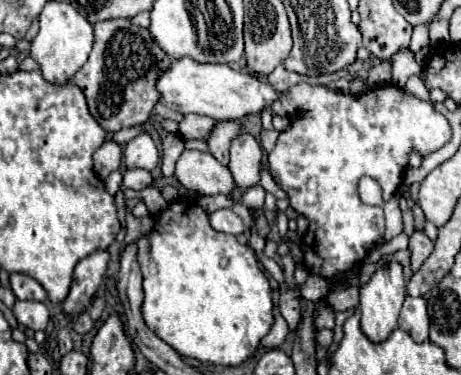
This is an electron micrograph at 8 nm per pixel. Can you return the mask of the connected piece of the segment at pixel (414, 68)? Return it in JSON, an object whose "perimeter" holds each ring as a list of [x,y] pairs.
{"perimeter":[[[406,49],[404,53],[396,53],[396,57],[392,59],[392,67],[394,67],[394,77],[392,77],[392,83],[404,87],[406,81],[416,75],[420,77],[422,81],[426,81],[426,75],[424,75],[424,67],[418,65],[414,61],[414,55]]]}

